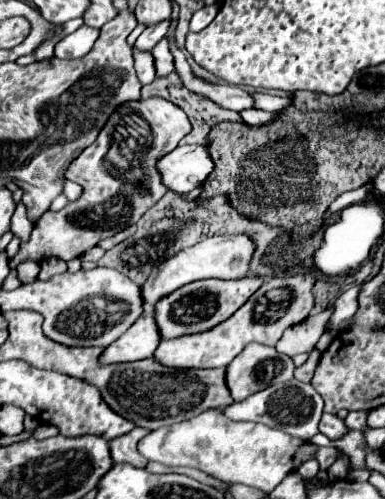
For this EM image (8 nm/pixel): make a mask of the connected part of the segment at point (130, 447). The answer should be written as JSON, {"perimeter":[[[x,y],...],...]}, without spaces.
{"perimeter":[[[133,428],[131,432],[123,434],[123,436],[117,436],[115,440],[109,440],[109,446],[111,446],[111,458],[113,462],[127,462],[127,464],[133,464],[137,468],[145,468],[147,466],[147,460],[143,460],[143,456],[139,456],[137,452],[137,442],[147,434],[149,430],[145,428]]]}

